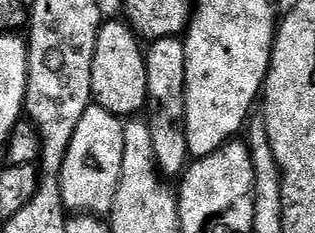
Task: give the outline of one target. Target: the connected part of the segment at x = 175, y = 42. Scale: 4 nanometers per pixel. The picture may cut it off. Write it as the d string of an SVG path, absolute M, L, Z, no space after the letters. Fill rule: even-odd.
M169 37L149 42L144 49L148 91L144 119L152 131L152 148L163 178L181 178L192 154L186 138L186 42L182 37Z

